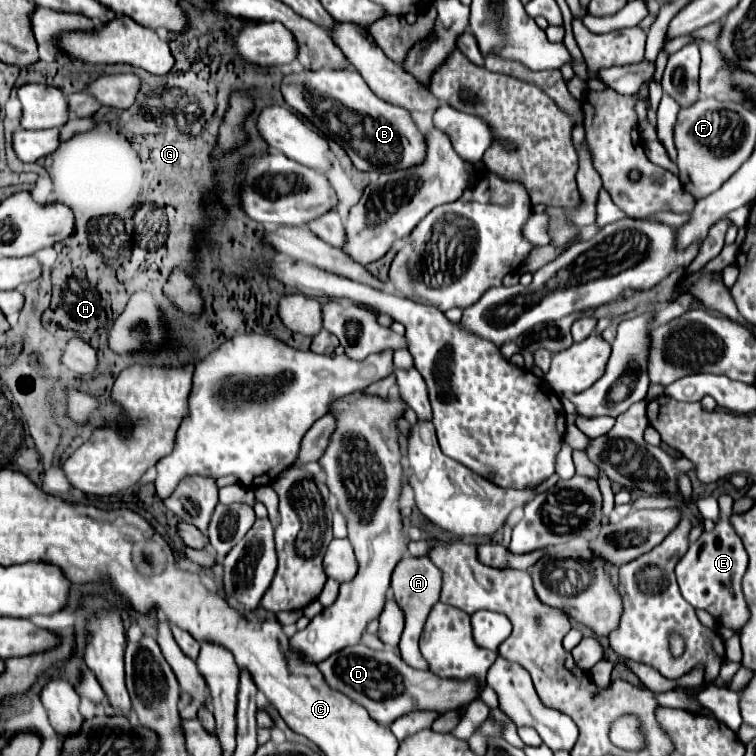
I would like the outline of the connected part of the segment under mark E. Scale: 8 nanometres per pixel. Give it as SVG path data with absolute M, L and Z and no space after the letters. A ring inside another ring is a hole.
M721 494L719 496L721 520L717 522L713 532L703 532L699 540L689 546L687 554L679 560L675 574L681 594L691 606L711 612L719 620L719 624L731 630L741 630L749 620L749 608L741 598L741 578L747 570L747 552L743 548L741 538L733 532L729 524L731 506L733 498L729 494Z

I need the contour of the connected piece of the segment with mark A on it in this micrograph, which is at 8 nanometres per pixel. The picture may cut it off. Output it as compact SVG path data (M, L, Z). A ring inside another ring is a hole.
M403 556L401 562L395 566L393 570L393 580L391 580L391 590L395 600L399 602L399 606L405 612L405 630L399 642L401 648L401 658L411 666L411 668L419 668L419 670L429 670L427 660L421 656L419 652L419 636L423 632L425 620L431 612L431 608L439 602L439 592L441 592L441 570L429 560L429 556L421 556L421 558L413 558L413 556Z

